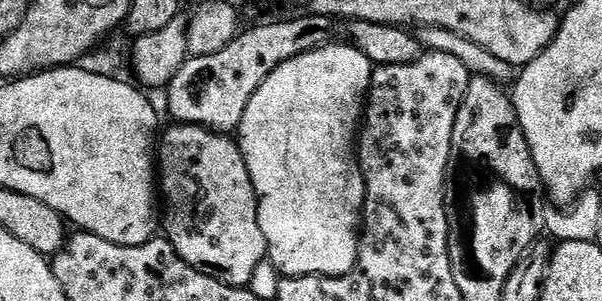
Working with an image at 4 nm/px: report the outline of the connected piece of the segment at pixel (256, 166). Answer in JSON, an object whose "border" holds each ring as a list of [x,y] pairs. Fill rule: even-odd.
{"border":[[[329,43],[321,49],[298,55],[286,63],[282,63],[258,87],[246,107],[246,115],[242,115],[242,123],[238,130],[238,144],[246,167],[250,171],[252,186],[256,192],[258,203],[258,223],[262,227],[262,235],[266,235],[268,244],[267,260],[284,277],[341,277],[351,273],[356,265],[360,250],[360,235],[362,232],[362,214],[364,212],[364,176],[360,170],[358,156],[358,130],[362,125],[362,114],[366,109],[366,98],[372,87],[373,64],[355,45]]]}

